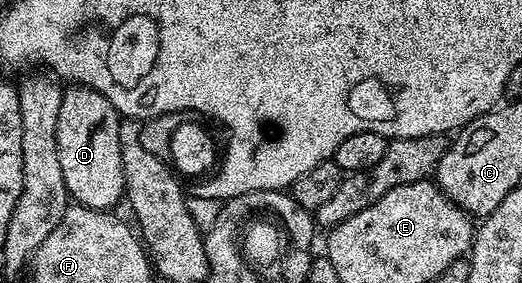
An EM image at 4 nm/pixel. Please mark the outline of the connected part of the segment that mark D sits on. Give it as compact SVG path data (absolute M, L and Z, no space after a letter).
M76 86L64 92L61 115L57 115L57 147L61 155L61 175L65 175L65 187L74 204L111 211L118 201L124 200L120 120L113 103L96 89Z

